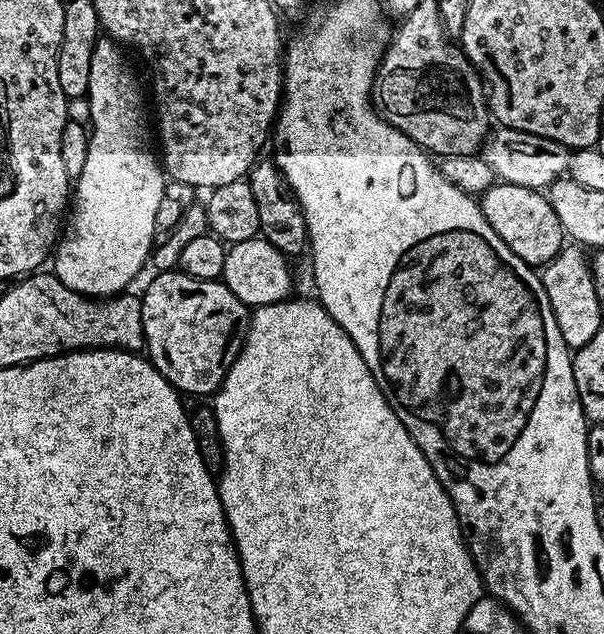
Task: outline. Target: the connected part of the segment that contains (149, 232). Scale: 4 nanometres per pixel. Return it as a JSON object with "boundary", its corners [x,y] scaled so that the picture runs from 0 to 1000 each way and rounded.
{"boundary":[[[166,60],[157,66],[142,150],[152,181],[147,197],[147,249],[141,249],[141,262],[121,287],[114,339],[88,397],[88,432],[103,448],[114,451],[114,457],[127,457],[152,470],[199,465],[228,427],[247,413],[260,385],[257,352],[273,289],[265,248],[253,232],[252,216],[250,221],[243,216],[237,145],[230,140],[228,123],[217,115],[202,85],[199,71],[182,60]]]}

